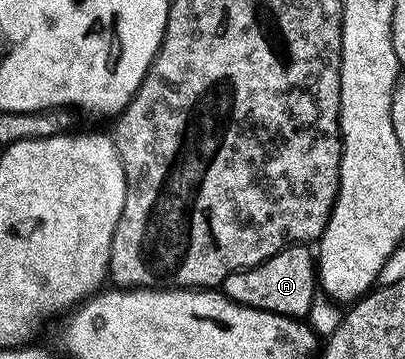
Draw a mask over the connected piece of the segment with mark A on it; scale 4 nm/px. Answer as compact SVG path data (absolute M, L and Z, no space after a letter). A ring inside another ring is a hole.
M307 245L290 247L277 257L262 263L251 271L239 271L223 282L222 294L243 307L252 307L258 311L272 311L275 315L284 315L290 319L306 320L307 314L315 307L317 295L317 259L312 248Z

